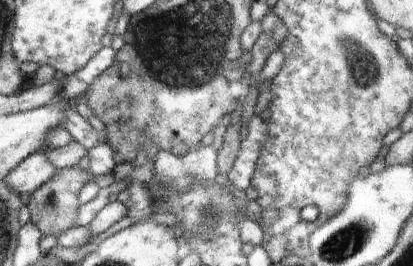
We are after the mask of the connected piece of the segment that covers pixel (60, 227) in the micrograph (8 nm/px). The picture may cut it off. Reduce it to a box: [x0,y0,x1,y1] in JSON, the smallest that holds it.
[27,167,114,238]

